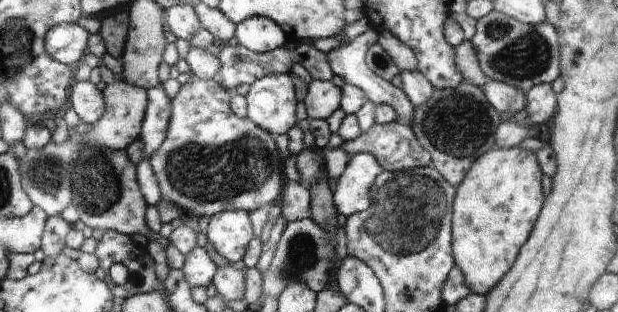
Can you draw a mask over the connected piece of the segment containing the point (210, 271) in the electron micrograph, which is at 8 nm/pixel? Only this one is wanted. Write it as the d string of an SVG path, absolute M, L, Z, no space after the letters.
M195 247L184 256L183 270L191 287L209 286L211 284L217 266L203 247Z

